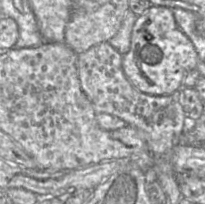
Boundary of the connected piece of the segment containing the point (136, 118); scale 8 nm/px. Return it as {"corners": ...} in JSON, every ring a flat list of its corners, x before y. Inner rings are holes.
{"corners":[[108,42,97,44,77,57,81,88,96,113,107,113,125,121,126,126,144,134,152,154,164,154,180,144,186,116,180,102,180,90,169,95,149,95,136,89,122,69,123,55]]}

